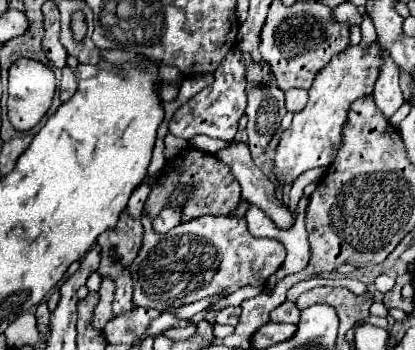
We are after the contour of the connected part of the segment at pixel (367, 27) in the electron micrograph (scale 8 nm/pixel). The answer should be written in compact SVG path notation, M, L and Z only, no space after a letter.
M363 17L363 21L361 21L361 33L363 33L363 45L367 47L369 45L369 41L375 41L377 39L377 33L375 33L375 27L373 27L373 21L371 19L367 19L367 17Z

